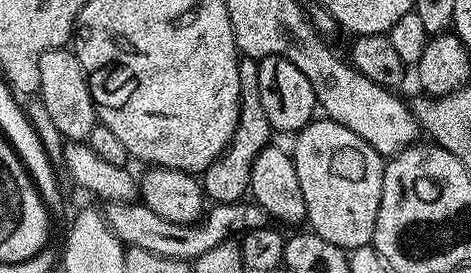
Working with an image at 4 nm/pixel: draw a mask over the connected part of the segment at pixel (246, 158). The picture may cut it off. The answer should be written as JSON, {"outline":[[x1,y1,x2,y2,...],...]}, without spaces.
{"outline":[[247,56,240,59,240,115,234,128,230,144,219,158,215,158,202,172,202,189,205,199,213,203,239,203,250,190,250,172,258,152,266,148,274,137,272,125,266,120,266,111,262,108,262,96,258,96,258,62]]}

